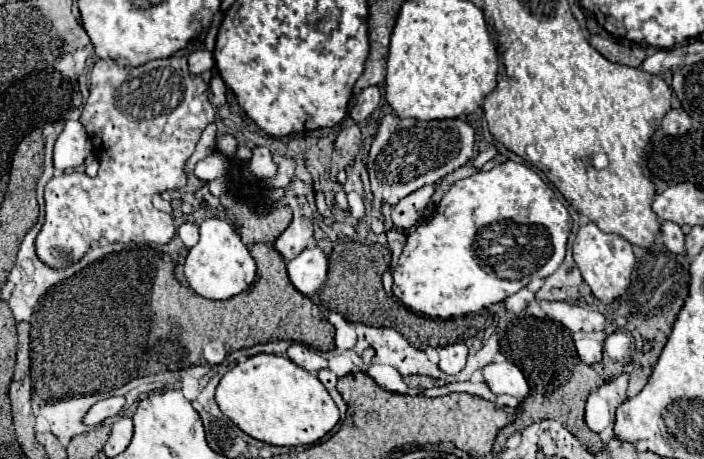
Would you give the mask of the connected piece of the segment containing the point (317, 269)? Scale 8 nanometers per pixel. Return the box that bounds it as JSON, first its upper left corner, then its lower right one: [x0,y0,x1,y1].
[286,244,328,298]

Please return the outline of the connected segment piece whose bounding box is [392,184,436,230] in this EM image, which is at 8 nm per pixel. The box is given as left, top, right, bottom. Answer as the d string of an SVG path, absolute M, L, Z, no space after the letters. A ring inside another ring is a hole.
M428 184L418 188L414 194L408 194L392 208L392 222L400 230L410 230L422 216L424 208L430 202L430 196L434 194L436 184Z

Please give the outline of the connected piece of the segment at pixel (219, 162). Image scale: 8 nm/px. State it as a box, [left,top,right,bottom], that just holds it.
[194,154,228,182]

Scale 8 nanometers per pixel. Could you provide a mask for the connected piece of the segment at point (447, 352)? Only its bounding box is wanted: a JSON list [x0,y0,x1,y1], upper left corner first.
[438,342,468,374]

